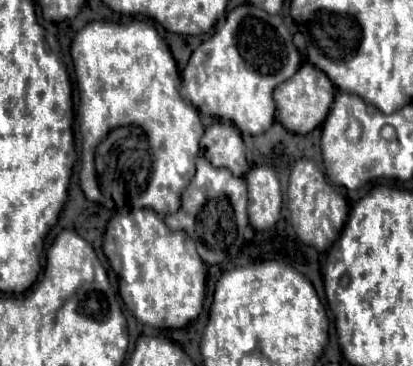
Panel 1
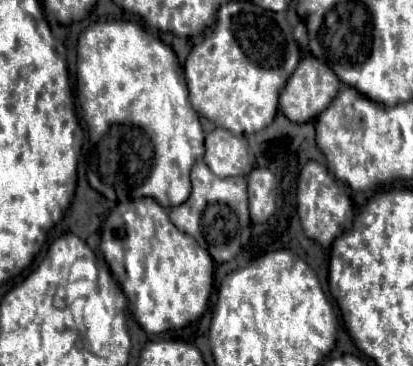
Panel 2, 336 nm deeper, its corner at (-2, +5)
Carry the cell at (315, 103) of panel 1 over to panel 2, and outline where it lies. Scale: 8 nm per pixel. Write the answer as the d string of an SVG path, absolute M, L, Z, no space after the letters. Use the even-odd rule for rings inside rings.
M307 56L301 60L301 64L293 72L293 76L287 80L287 84L279 96L279 108L291 122L299 122L299 124L309 122L329 106L329 102L337 96L337 90L339 90L339 80L337 80L335 72L327 64L321 64L317 58Z

